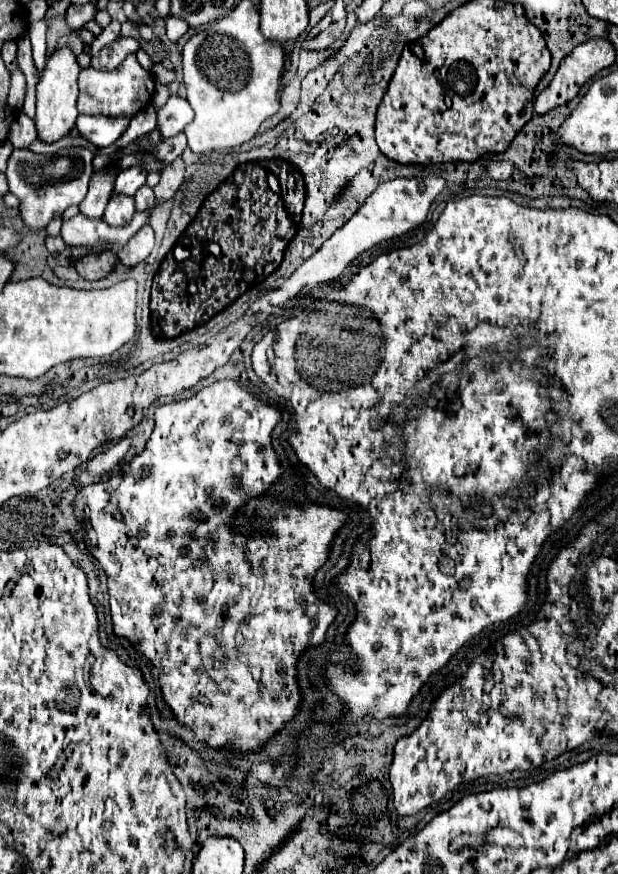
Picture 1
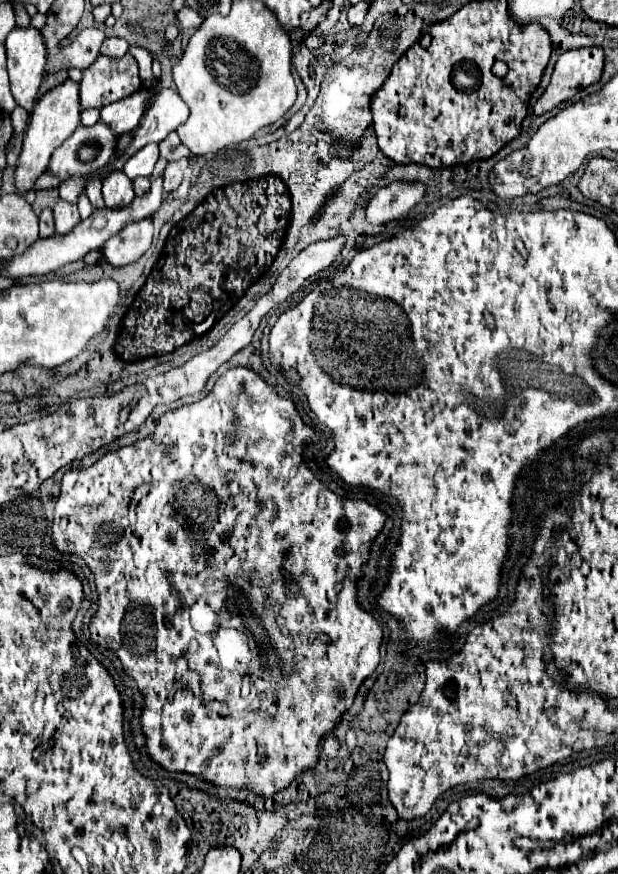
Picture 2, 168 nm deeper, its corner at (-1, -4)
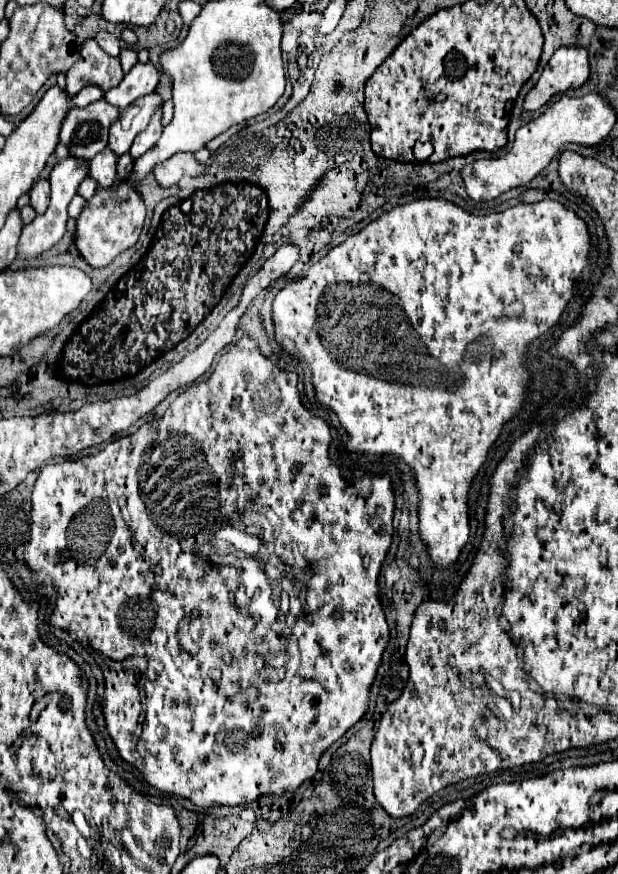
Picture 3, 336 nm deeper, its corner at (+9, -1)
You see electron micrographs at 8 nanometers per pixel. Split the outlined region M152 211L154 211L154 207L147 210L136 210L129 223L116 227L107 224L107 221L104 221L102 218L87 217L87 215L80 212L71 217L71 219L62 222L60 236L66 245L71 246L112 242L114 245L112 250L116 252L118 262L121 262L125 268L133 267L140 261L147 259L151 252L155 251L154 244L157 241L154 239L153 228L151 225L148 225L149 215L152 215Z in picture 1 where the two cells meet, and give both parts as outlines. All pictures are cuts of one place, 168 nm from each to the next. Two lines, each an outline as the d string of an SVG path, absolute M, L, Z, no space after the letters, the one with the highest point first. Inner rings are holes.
M154 207L147 210L136 210L131 221L123 226L113 227L102 218L87 217L84 213L77 213L71 219L62 222L60 236L66 245L97 245L104 242L112 242L113 252L118 247L125 245L129 238L148 224L149 215L152 215Z
M142 225L141 229L138 229L137 233L134 233L129 241L125 242L125 245L117 248L118 262L121 262L125 268L137 265L155 251L154 244L156 242L151 225Z

